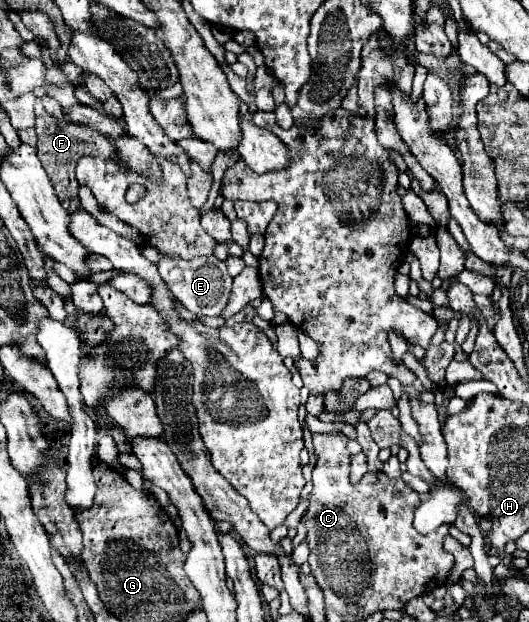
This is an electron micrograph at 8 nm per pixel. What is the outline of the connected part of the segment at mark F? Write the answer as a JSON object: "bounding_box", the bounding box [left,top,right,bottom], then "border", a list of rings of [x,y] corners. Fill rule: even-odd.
{"bounding_box":[34,103,118,211],"border":[[[40,103],[36,105],[34,111],[36,111],[36,133],[38,133],[38,151],[40,151],[38,157],[42,161],[42,167],[46,169],[62,207],[66,211],[76,211],[76,209],[80,209],[78,207],[80,205],[78,195],[76,195],[78,193],[78,181],[74,175],[76,161],[82,155],[118,159],[116,149],[108,143],[108,139],[104,135],[94,133],[94,129],[86,129],[86,125],[74,125],[72,121],[66,121],[66,119],[54,119],[52,115],[48,115],[44,111],[44,107]]]}

